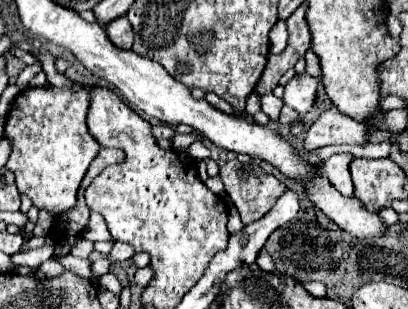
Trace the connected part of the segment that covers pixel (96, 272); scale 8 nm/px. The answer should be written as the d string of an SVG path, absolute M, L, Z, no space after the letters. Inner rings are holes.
M98 258L98 260L94 260L92 264L90 264L90 270L92 270L92 276L94 278L100 278L100 276L104 276L106 272L108 272L108 268L110 268L110 260L108 258Z

